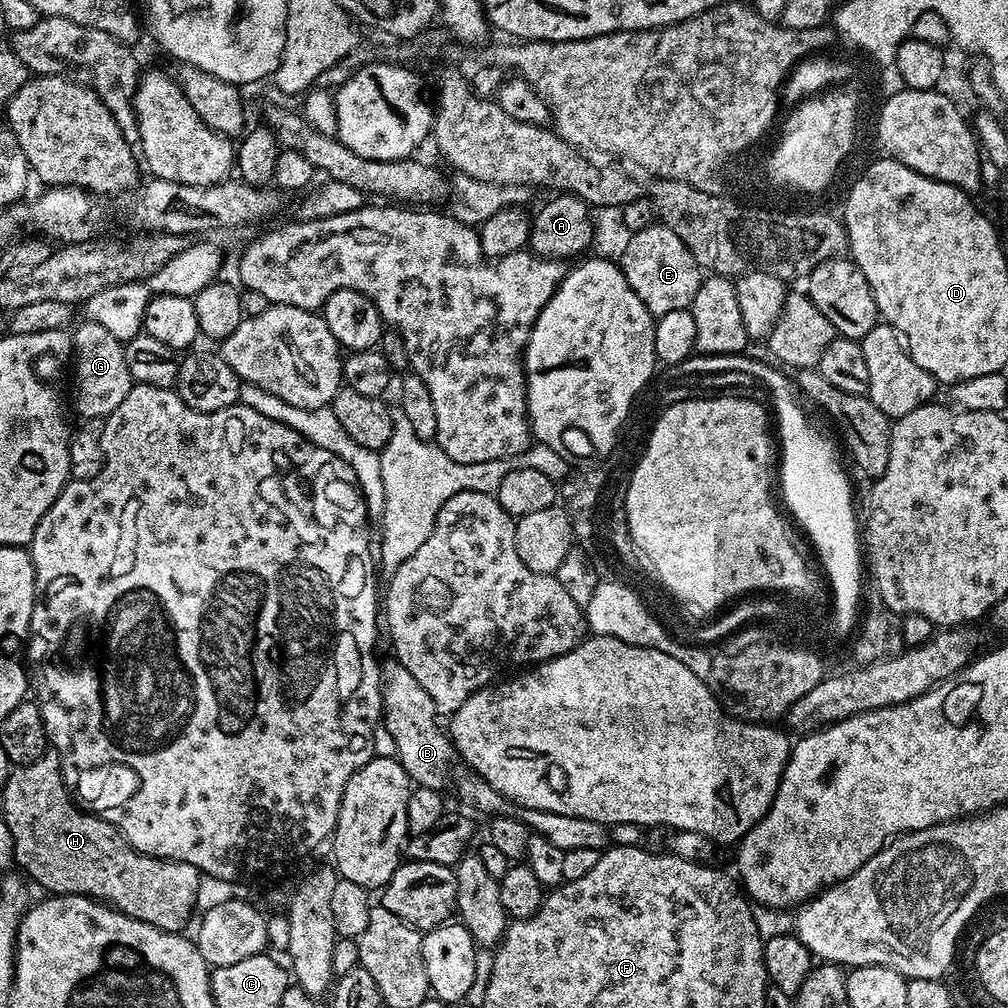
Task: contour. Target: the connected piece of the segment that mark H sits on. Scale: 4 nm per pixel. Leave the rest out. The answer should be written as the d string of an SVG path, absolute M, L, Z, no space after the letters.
M49 750L34 762L15 765L8 773L7 782L2 785L2 792L2 818L12 835L12 855L15 863L24 867L23 875L33 885L41 884L48 894L91 896L93 900L99 900L109 908L117 908L122 914L138 922L146 922L158 930L183 933L184 927L193 923L192 911L196 908L196 895L200 892L202 873L181 860L147 856L135 848L115 824L81 807L73 793L64 785L60 755L57 752Z

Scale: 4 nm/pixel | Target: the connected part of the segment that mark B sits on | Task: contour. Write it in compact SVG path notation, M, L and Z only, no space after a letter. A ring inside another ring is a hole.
M394 658L383 661L380 670L380 702L382 705L382 728L392 739L394 755L406 774L421 788L433 788L442 794L453 792L473 813L481 812L485 818L506 816L518 818L537 836L558 846L558 850L603 850L609 847L609 829L590 818L574 818L570 814L554 814L554 810L534 810L515 804L510 798L498 794L474 769L469 768L452 745L452 737L439 724L438 713L430 694L422 690L414 674L406 670ZM448 791L448 792L447 792ZM476 811L476 812L475 812Z

